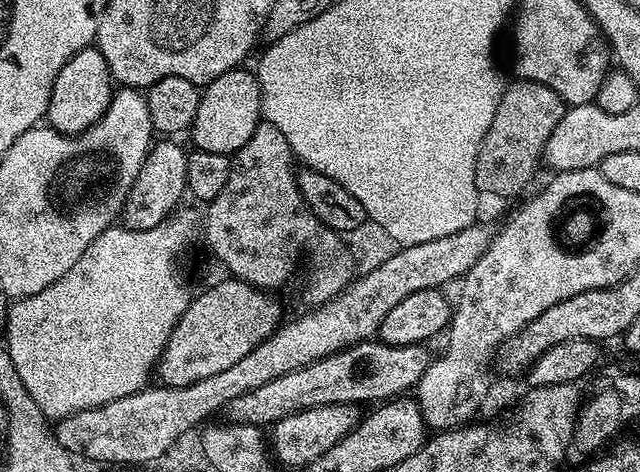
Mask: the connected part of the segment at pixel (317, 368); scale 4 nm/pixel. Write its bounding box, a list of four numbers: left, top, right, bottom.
[225,340,429,428]

